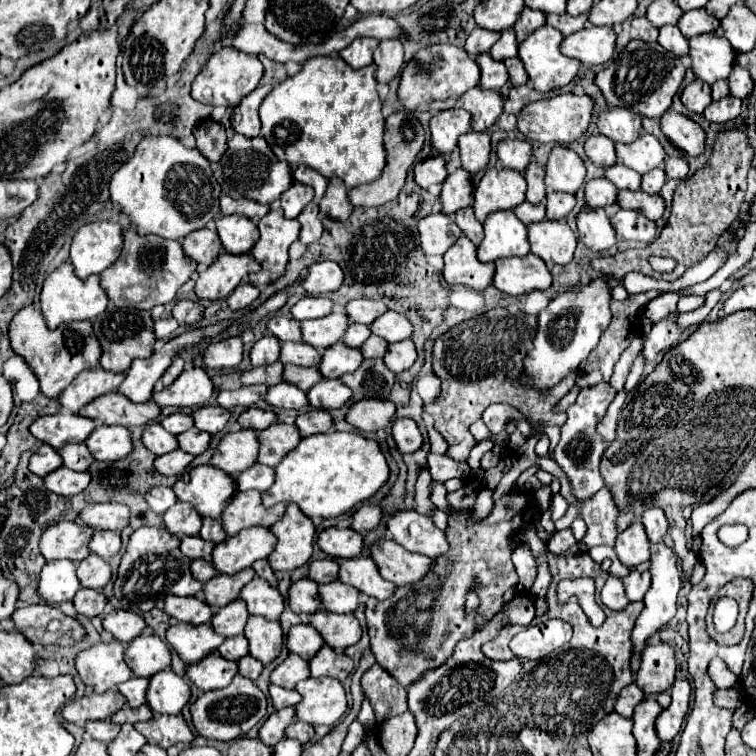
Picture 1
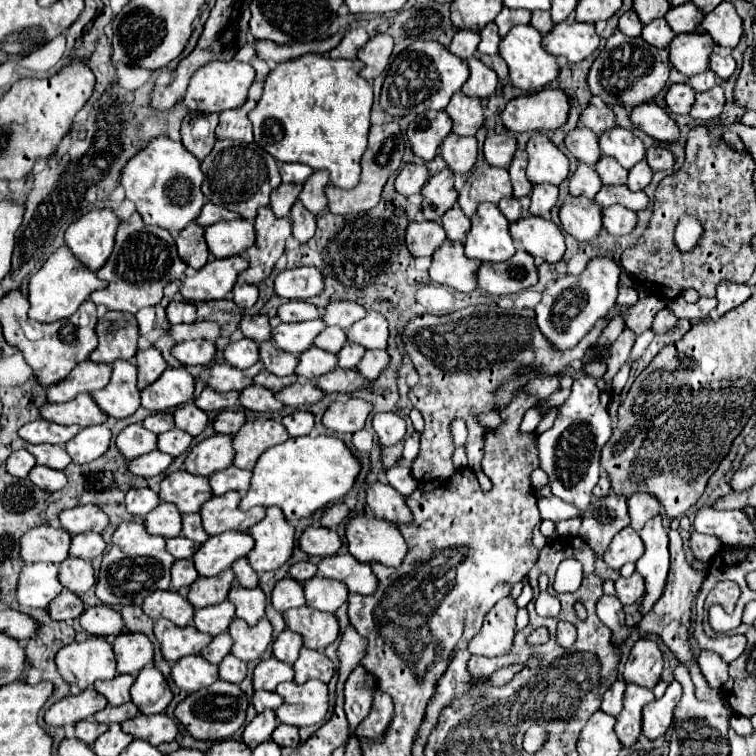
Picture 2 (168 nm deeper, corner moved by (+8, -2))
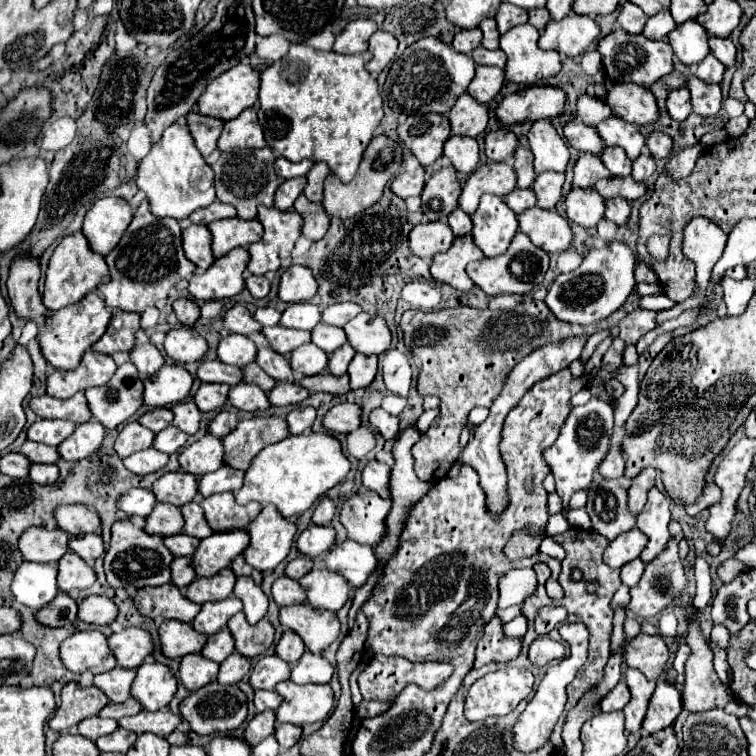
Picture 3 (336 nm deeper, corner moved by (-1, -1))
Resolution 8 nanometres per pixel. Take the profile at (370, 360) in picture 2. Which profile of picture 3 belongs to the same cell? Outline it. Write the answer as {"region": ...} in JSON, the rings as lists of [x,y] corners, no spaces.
{"region":[[[357,354],[353,358],[353,362],[349,364],[349,380],[351,380],[351,388],[357,390],[357,388],[367,388],[373,380],[375,380],[375,374],[377,374],[377,364],[379,364],[379,358],[377,356],[363,356],[363,354]]]}

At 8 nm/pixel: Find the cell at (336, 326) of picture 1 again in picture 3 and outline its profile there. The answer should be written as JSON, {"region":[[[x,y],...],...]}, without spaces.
{"region":[[[283,326],[263,328],[261,332],[267,336],[271,348],[283,356],[289,356],[295,348],[311,342],[311,332],[299,332],[299,330],[291,330]]]}

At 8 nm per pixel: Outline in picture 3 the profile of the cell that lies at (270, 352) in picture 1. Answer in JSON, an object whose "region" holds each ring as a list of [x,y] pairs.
{"region":[[[229,334],[221,338],[217,348],[217,356],[221,362],[235,364],[239,368],[245,368],[247,364],[255,362],[255,352],[257,352],[255,344],[243,334]]]}

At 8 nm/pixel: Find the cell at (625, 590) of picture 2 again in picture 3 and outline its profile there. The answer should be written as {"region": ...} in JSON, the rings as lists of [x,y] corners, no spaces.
{"region":[[[677,534],[665,552],[661,552],[651,564],[645,566],[645,572],[639,580],[637,586],[631,588],[631,602],[627,604],[627,608],[631,612],[635,612],[637,616],[643,616],[643,618],[649,618],[649,616],[655,616],[659,614],[665,606],[669,606],[679,594],[681,590],[685,588],[687,584],[687,578],[685,578],[685,572],[683,572],[683,564],[679,560],[679,540],[681,540],[681,534]]]}

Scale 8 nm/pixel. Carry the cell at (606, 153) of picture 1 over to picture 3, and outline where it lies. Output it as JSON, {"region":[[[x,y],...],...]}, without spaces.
{"region":[[[581,120],[569,122],[569,124],[563,128],[563,134],[565,134],[567,142],[569,142],[575,150],[579,150],[581,154],[583,154],[583,152],[591,152],[591,154],[599,156],[599,154],[603,152],[603,148],[605,148],[603,140],[597,136],[597,130],[591,128],[591,126],[587,126],[587,124],[583,124]]]}

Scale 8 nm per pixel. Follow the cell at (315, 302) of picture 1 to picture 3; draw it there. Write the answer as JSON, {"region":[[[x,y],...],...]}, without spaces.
{"region":[[[311,302],[289,304],[281,318],[281,326],[297,328],[297,330],[313,330],[319,322],[321,322],[321,312]]]}

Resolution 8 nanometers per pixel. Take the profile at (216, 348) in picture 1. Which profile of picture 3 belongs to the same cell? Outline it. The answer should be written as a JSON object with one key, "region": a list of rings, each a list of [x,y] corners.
{"region":[[[173,328],[165,338],[165,352],[177,364],[199,362],[207,354],[207,342],[193,328]]]}

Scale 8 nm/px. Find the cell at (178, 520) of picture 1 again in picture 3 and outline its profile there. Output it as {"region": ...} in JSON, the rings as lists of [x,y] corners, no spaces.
{"region":[[[157,504],[151,516],[147,516],[145,530],[149,534],[157,536],[171,536],[171,534],[181,534],[183,532],[183,514],[177,506],[171,504]]]}

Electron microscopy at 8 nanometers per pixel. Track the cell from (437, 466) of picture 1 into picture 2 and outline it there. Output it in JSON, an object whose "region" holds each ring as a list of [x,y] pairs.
{"region":[[[414,431],[410,437],[406,437],[406,443],[404,443],[404,461],[402,461],[402,465],[406,465],[406,467],[410,467],[410,463],[416,459],[416,455],[418,455],[418,439],[420,439],[420,435],[418,435],[418,431]]]}

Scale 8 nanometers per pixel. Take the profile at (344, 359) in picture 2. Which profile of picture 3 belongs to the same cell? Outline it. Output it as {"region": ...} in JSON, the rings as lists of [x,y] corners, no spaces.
{"region":[[[343,344],[339,350],[335,350],[335,352],[333,352],[333,356],[331,356],[331,360],[329,360],[327,370],[329,370],[331,374],[335,374],[335,376],[343,376],[343,374],[347,374],[349,362],[353,360],[353,356],[355,356],[355,354],[357,354],[357,352],[355,352],[355,350],[351,350],[351,346]]]}

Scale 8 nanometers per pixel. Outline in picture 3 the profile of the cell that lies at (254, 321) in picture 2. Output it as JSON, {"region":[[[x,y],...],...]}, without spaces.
{"region":[[[241,304],[229,308],[223,316],[223,324],[229,332],[235,332],[235,334],[243,334],[243,336],[249,336],[253,332],[261,332],[263,326],[249,314],[249,310]]]}

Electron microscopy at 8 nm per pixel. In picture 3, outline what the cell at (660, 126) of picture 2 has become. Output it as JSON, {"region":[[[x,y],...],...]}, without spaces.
{"region":[[[607,84],[607,90],[607,104],[615,116],[637,126],[655,124],[659,120],[659,106],[649,88],[637,84]]]}

